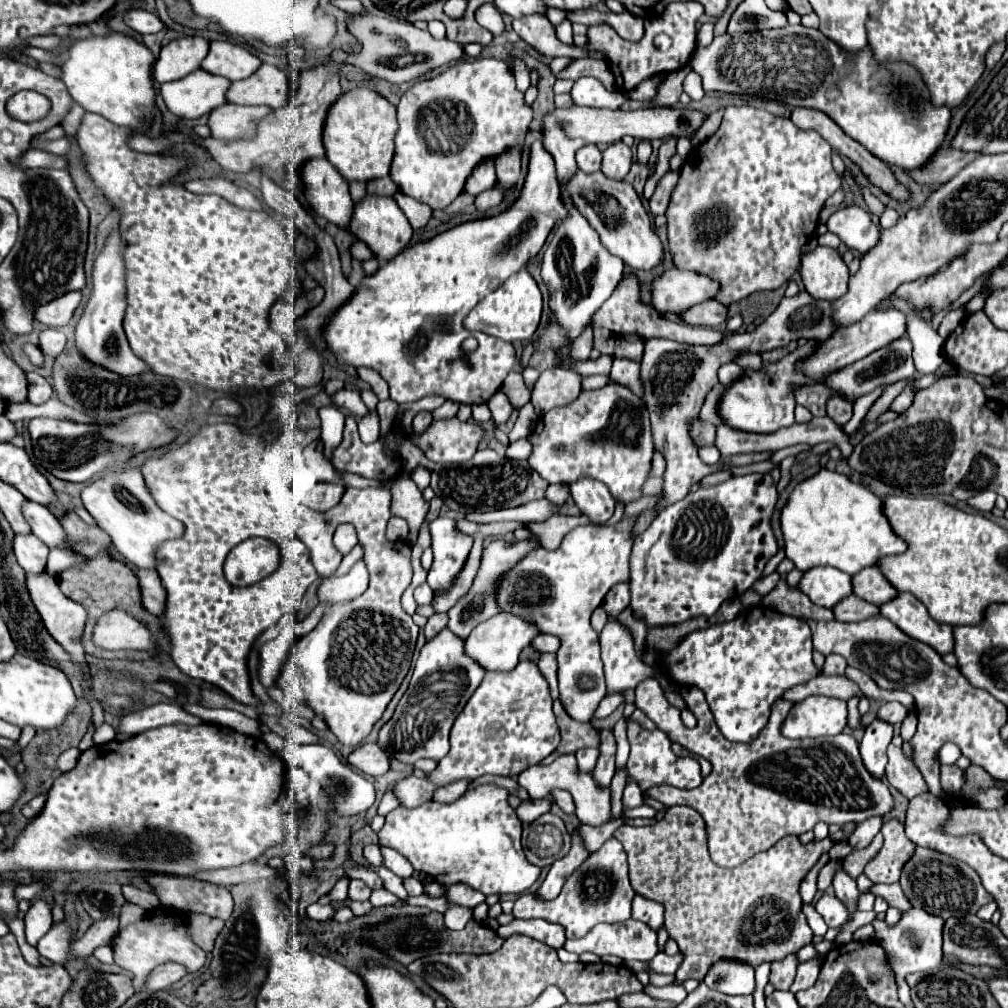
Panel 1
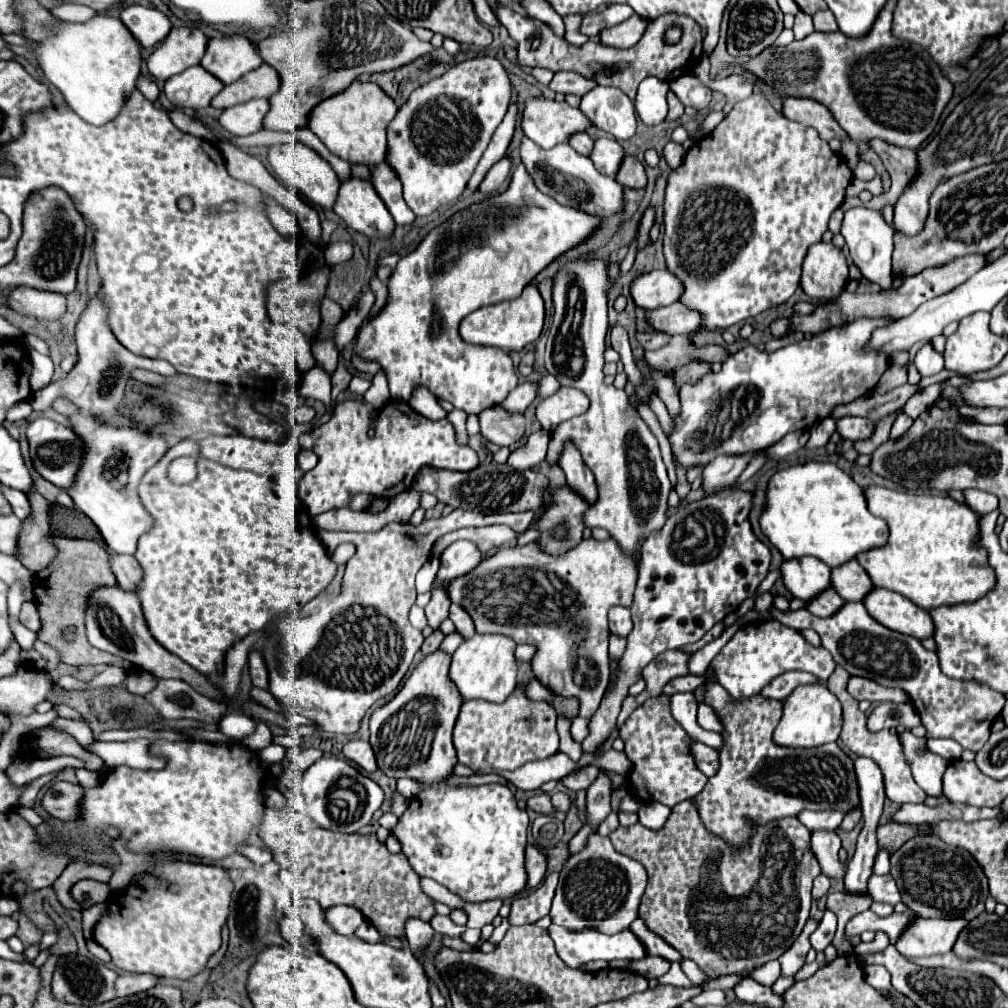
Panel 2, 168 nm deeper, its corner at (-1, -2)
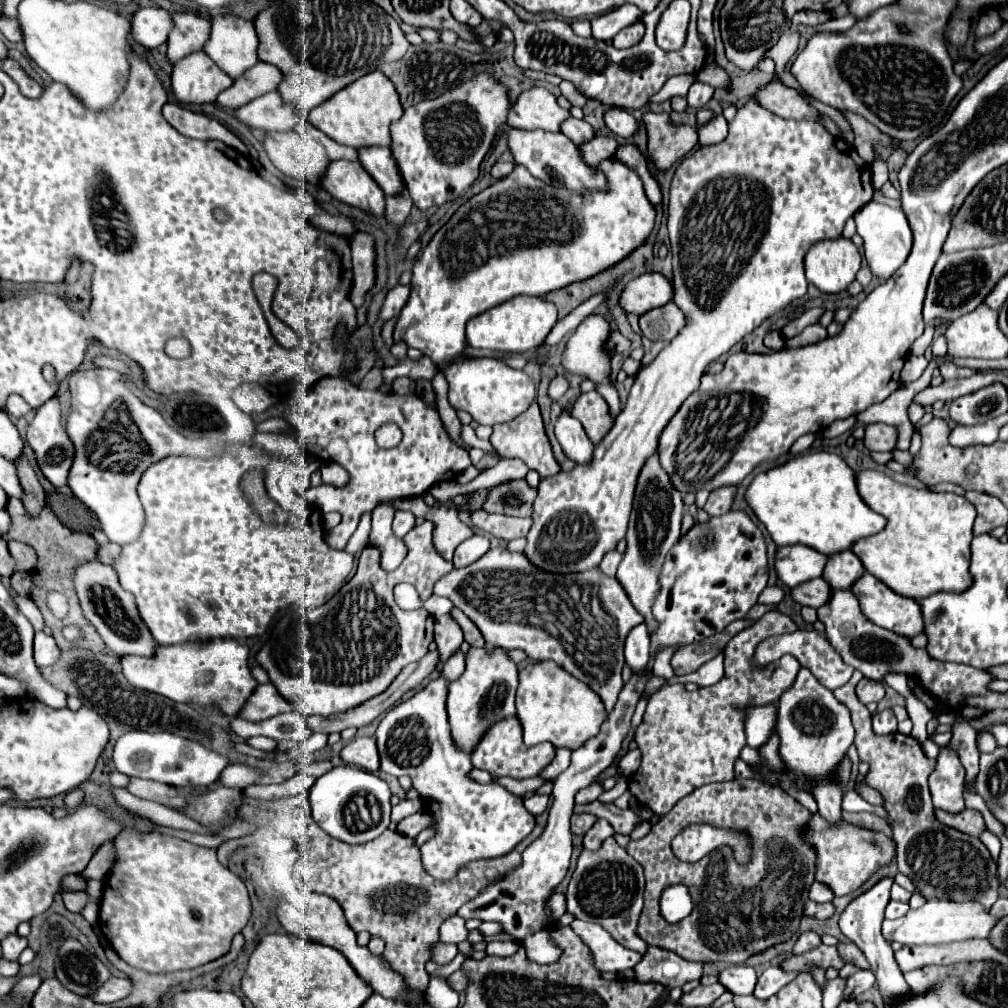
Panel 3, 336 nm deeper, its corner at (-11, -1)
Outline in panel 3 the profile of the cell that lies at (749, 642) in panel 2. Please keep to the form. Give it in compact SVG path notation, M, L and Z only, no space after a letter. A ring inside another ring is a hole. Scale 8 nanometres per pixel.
M798 630L798 632L792 632L792 634L772 636L772 638L764 640L764 642L760 644L760 648L756 648L754 660L756 660L758 666L764 666L764 664L768 664L768 662L778 660L778 658L784 656L784 654L796 656L796 660L798 660L804 668L808 668L808 670L816 676L816 680L818 680L822 686L826 686L826 688L832 690L832 692L834 692L836 688L844 686L844 684L852 678L852 672L854 672L852 666L848 666L848 664L844 664L844 660L840 660L840 654L836 654L836 650L830 646L830 642L826 640L826 636L820 634L820 632L816 632L816 630Z

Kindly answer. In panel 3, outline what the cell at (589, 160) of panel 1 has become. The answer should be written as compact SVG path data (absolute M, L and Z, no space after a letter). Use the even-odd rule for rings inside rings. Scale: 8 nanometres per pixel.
M572 116L560 124L560 132L568 136L574 144L582 144L584 140L590 140L594 136L594 130L586 120L576 120Z

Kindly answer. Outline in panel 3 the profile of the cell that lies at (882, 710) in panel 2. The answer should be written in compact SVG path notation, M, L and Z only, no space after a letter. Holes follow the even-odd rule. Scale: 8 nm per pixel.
M890 708L882 710L882 712L876 712L872 716L872 730L878 734L878 736L884 736L884 734L894 734L896 732L896 716Z

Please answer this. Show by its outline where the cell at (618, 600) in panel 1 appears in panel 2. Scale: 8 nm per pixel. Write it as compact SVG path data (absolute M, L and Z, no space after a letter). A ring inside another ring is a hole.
M614 605L608 611L608 623L610 623L610 631L622 637L628 637L630 629L632 629L632 619L630 619L630 609L622 607L622 605Z

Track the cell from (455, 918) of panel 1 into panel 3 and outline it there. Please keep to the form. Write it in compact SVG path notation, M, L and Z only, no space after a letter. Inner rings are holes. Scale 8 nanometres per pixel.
M460 916L448 918L440 928L440 940L446 944L458 944L468 938L468 930L464 926L464 920Z

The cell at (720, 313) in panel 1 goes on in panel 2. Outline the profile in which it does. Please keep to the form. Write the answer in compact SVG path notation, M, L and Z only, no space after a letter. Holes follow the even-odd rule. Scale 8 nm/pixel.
M672 303L668 307L662 309L654 309L648 311L646 317L650 319L650 323L668 333L668 335L678 335L678 333L694 333L700 329L702 325L702 315L694 309L688 309L684 303Z

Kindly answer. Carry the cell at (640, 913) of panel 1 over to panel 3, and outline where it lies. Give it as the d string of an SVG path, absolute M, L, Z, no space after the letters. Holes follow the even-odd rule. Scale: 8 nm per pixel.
M648 948L648 956L642 956L642 962L634 968L636 980L640 982L658 982L672 988L682 988L690 980L700 980L702 964L690 962L674 952L662 948Z

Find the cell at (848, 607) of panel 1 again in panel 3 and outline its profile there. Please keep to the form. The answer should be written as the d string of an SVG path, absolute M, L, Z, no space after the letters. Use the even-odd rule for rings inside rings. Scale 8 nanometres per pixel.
M816 578L816 580L808 580L808 584L798 584L796 588L790 588L790 596L802 604L802 606L810 606L810 608L820 608L828 602L830 596L830 584L824 578Z

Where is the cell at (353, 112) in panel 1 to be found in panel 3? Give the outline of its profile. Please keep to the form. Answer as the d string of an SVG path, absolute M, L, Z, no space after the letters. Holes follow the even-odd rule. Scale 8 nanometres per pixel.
M368 72L348 88L330 96L328 102L318 104L310 110L308 120L322 130L324 134L332 136L338 144L348 144L352 148L358 146L388 146L390 140L390 124L402 116L402 106L396 96L394 84L380 72Z

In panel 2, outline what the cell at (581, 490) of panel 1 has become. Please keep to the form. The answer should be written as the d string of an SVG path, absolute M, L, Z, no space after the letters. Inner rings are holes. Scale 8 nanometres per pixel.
M566 443L558 465L560 465L562 471L566 473L568 485L570 485L580 497L584 497L590 505L594 505L594 503L598 501L598 487L596 487L596 481L594 481L592 471L586 467L586 463L582 461L582 457L580 457L580 453L576 451L574 445Z

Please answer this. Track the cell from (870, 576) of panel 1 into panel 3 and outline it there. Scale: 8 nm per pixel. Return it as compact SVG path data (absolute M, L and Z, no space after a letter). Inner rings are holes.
M850 550L836 552L828 556L828 564L824 566L822 578L832 584L832 588L850 588L864 574L864 566L860 564L858 556Z

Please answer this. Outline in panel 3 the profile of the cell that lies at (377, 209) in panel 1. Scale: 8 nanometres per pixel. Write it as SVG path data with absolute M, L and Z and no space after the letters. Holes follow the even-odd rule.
M332 160L320 178L320 186L344 204L376 216L384 214L384 192L360 162Z

